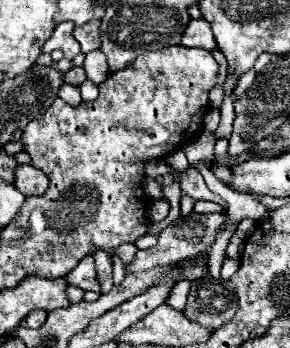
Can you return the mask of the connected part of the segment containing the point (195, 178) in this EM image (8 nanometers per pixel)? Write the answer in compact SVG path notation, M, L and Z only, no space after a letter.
M190 166L186 171L182 172L179 182L182 196L188 195L195 201L212 201L219 204L224 210L227 209L227 203L207 188L202 175L194 167Z

